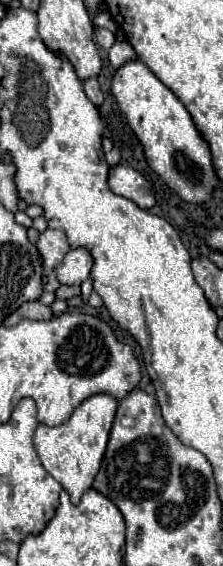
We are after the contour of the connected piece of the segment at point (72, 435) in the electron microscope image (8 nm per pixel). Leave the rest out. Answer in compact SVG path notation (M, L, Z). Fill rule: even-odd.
M97 393L97 395L87 397L71 413L69 421L65 421L63 425L57 425L57 427L39 425L35 431L35 439L33 439L35 451L37 451L43 467L49 471L49 475L53 479L57 479L63 485L63 489L71 497L71 503L75 503L75 505L79 503L81 495L93 485L93 479L101 467L117 405L119 405L119 401L113 395Z

